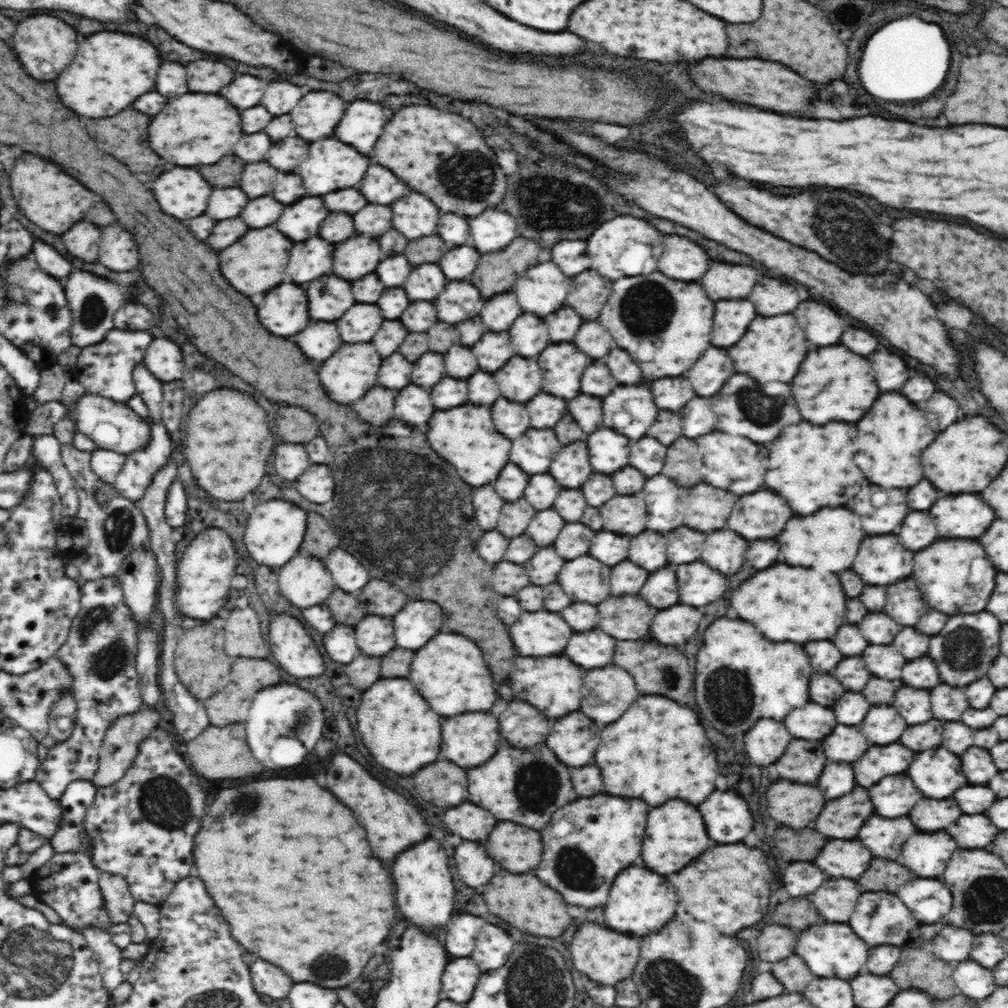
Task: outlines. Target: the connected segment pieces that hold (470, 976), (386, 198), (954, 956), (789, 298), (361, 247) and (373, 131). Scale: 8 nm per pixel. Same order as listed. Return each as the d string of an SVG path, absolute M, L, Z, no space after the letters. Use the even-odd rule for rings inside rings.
M454 958L448 962L442 978L442 994L454 1002L468 1002L480 980L480 969L470 958Z
M370 166L368 174L360 182L360 194L364 194L366 200L374 204L392 204L394 200L408 194L408 186L398 180L388 168Z
M948 924L932 940L934 954L948 962L954 960L954 964L962 962L962 960L966 960L970 956L972 938L974 938L972 931L964 929L964 927L954 927L952 924Z
M762 278L762 282L754 286L748 300L756 306L758 314L776 316L776 314L794 312L802 298L796 286L774 278Z
M360 236L350 238L344 244L336 244L334 254L334 274L344 280L358 280L364 274L370 274L380 264L380 246L378 240Z
M352 102L336 126L334 136L360 150L360 154L368 156L378 142L382 128L386 124L386 116L380 104L374 102Z

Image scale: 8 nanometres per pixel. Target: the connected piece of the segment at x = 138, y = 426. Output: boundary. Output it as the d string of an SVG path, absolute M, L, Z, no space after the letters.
M85 392L73 404L70 419L77 432L93 440L98 449L113 450L123 455L143 449L150 436L148 420L142 420L127 404L92 393Z

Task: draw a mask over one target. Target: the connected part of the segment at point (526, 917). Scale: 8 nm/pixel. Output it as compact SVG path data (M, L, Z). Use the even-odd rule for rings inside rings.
M502 872L490 880L482 896L486 898L486 904L492 910L492 914L504 918L514 928L524 930L532 936L556 938L572 922L572 916L568 914L566 902L562 900L562 896L556 890L544 886L544 882L540 882L536 876L530 876L530 874ZM512 910L522 910L522 912L512 912Z

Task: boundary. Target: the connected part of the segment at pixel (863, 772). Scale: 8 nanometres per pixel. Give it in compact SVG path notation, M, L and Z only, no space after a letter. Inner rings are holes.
M890 744L890 746L872 746L852 766L854 766L856 782L860 786L868 788L868 786L876 784L884 776L904 772L910 766L912 760L914 760L912 750L908 750L902 744Z

